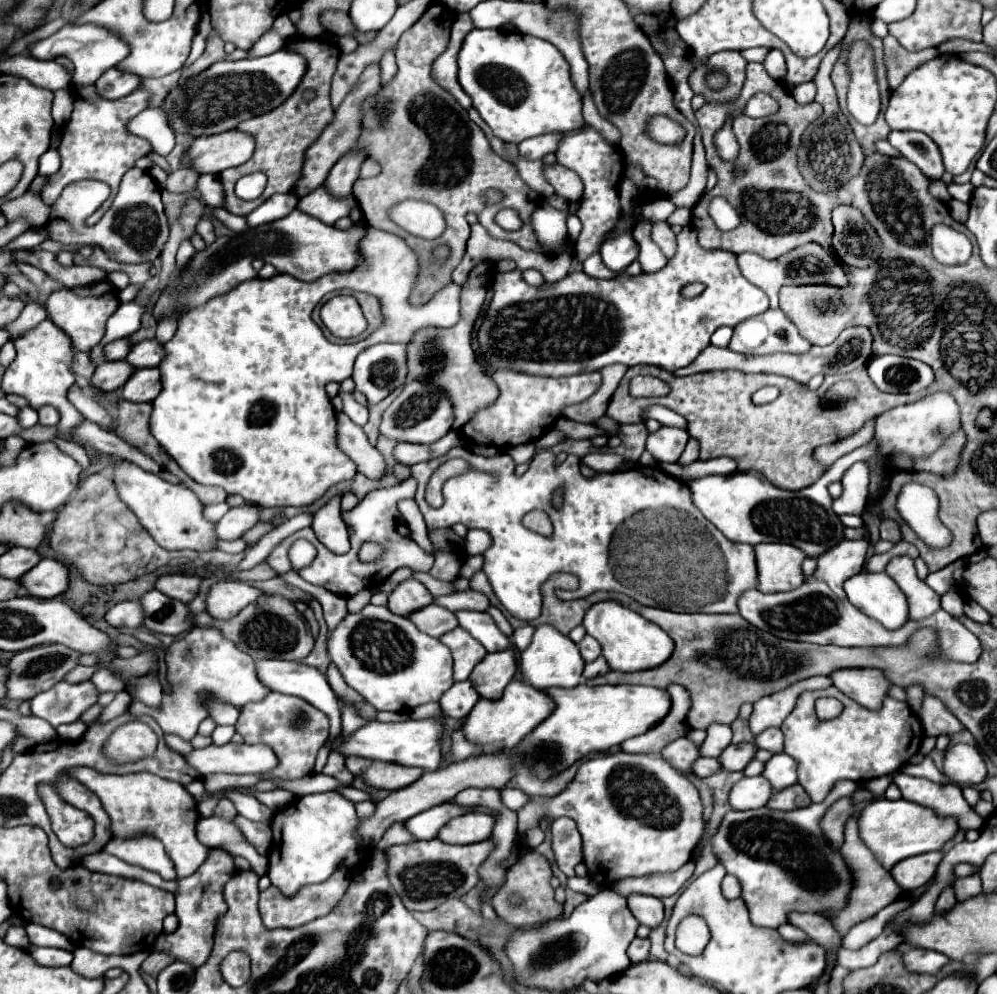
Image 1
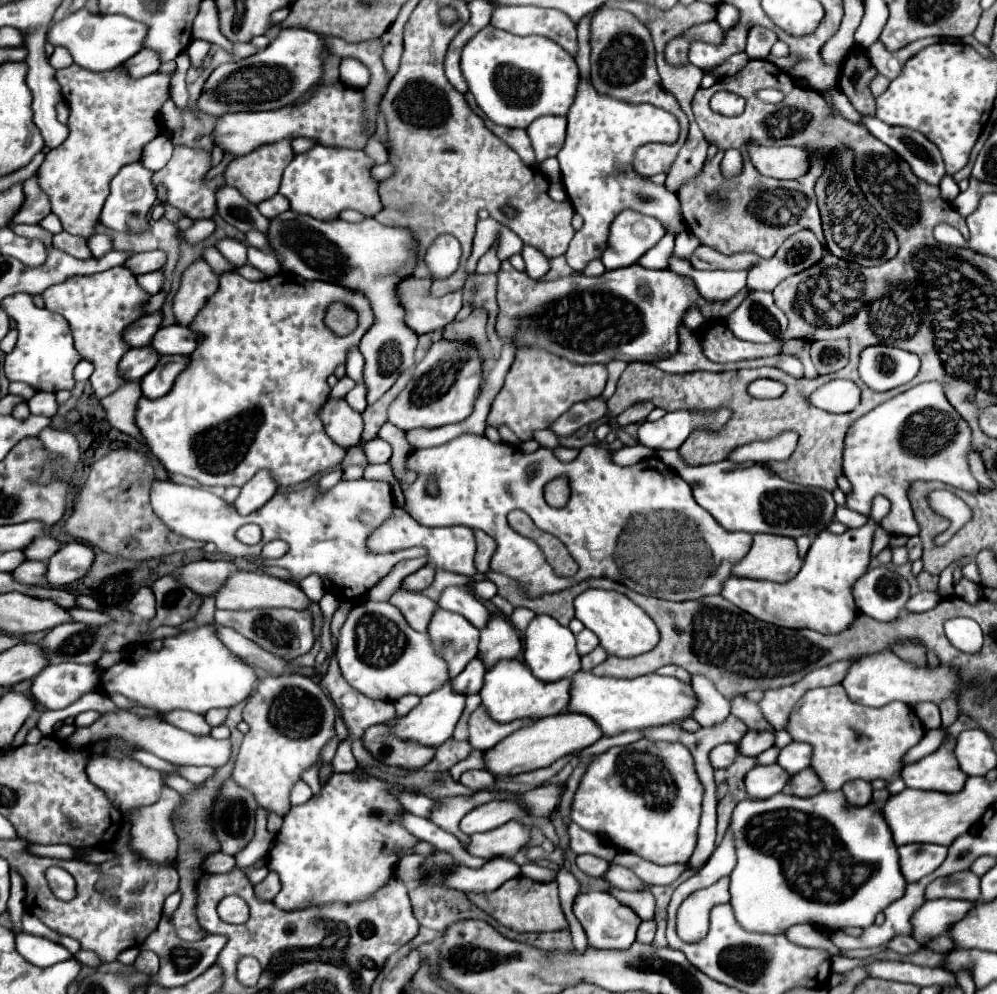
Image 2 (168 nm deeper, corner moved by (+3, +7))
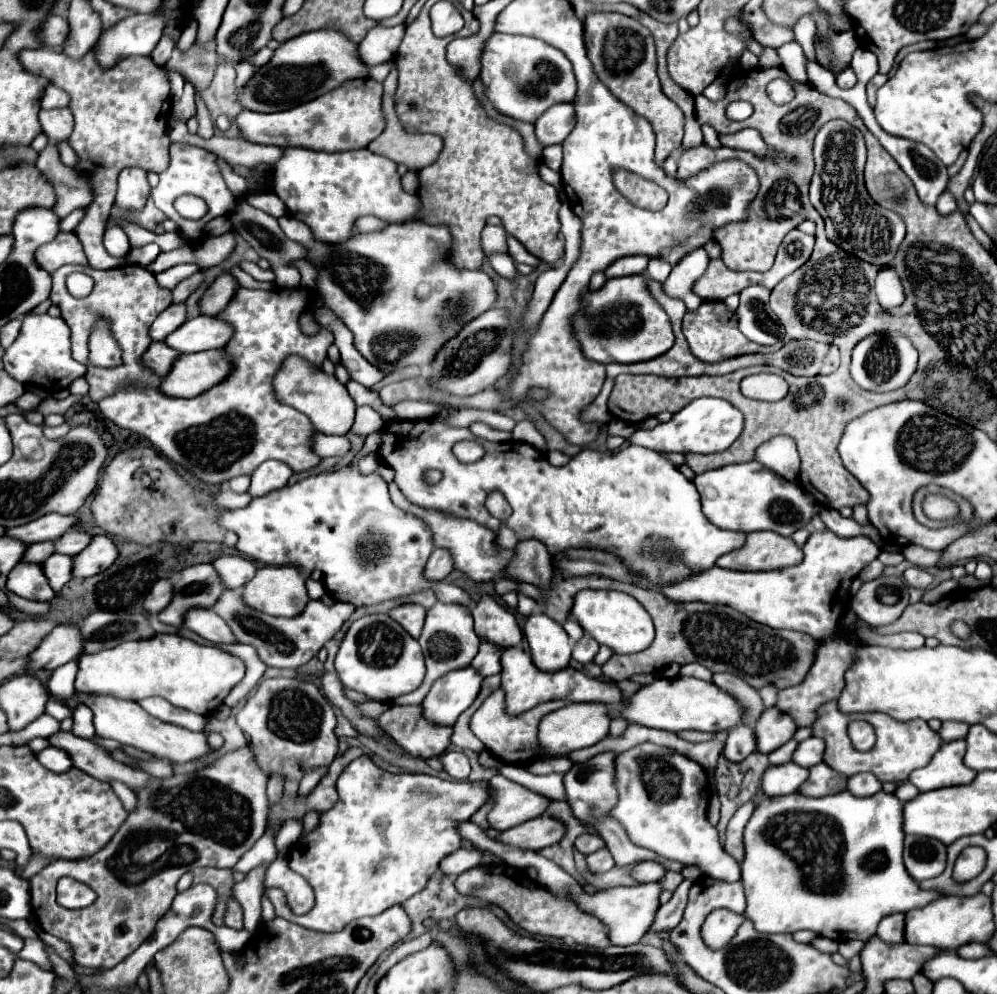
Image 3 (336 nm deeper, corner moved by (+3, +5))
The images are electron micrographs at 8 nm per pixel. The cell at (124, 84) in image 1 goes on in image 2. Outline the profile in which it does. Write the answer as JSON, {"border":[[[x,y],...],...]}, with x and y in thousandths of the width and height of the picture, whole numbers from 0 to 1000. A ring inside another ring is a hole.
{"border":[[[142,48],[136,56],[132,56],[128,62],[124,62],[124,66],[128,68],[128,72],[134,78],[142,78],[142,76],[148,76],[152,72],[158,72],[160,58],[158,58],[158,52],[156,50]]]}

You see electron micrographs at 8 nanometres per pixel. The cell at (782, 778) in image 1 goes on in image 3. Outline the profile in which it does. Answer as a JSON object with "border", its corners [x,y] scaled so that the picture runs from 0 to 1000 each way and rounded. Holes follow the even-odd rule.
{"border":[[[810,742],[806,746],[800,748],[800,753],[794,759],[794,767],[806,773],[818,771],[820,767],[824,767],[824,759],[826,759],[826,746],[822,742]]]}

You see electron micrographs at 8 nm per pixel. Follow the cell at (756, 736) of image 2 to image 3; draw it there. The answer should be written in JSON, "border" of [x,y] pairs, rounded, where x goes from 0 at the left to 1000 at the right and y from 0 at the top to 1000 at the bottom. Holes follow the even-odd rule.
{"border":[[[770,712],[758,724],[756,736],[758,736],[758,755],[762,759],[772,759],[774,755],[782,753],[796,740],[798,728],[794,728],[794,722],[790,722],[788,718],[782,718],[782,714]]]}

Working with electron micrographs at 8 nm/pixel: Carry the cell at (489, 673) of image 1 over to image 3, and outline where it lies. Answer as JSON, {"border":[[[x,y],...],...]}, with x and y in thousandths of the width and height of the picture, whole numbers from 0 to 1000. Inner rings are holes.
{"border":[[[485,600],[473,612],[473,622],[475,634],[483,646],[493,646],[504,654],[516,652],[524,646],[524,636],[518,628],[516,618],[489,600]]]}

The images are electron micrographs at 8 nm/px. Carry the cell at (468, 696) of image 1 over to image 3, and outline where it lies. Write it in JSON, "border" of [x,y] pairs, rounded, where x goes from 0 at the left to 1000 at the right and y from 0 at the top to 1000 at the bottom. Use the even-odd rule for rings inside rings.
{"border":[[[483,646],[481,654],[471,670],[475,674],[479,674],[485,682],[495,680],[502,676],[502,658],[504,658],[504,654],[497,654],[497,650],[493,650],[491,646]]]}

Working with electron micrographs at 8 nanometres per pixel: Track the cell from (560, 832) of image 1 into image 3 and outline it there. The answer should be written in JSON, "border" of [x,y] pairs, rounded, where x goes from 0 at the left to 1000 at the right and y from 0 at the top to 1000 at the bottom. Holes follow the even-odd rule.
{"border":[[[582,839],[580,843],[578,843],[578,847],[576,847],[576,851],[584,857],[584,859],[594,859],[594,857],[600,857],[600,855],[604,855],[608,849],[606,849],[606,845],[602,843],[602,841],[594,841],[594,839]]]}

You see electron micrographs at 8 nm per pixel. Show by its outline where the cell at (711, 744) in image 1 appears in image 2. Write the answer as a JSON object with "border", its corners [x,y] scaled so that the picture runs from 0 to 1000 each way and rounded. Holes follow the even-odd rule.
{"border":[[[702,678],[694,680],[694,692],[700,698],[700,712],[696,716],[696,724],[704,730],[712,730],[724,726],[732,718],[732,706],[718,694],[718,690]]]}

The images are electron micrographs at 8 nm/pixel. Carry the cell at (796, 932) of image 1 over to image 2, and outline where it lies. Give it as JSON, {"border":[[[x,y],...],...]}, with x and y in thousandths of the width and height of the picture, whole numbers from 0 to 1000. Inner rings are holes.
{"border":[[[804,930],[804,932],[796,932],[788,938],[788,942],[802,950],[802,952],[812,952],[812,954],[826,954],[830,956],[835,962],[841,960],[841,954],[830,946],[830,942],[826,942],[824,936],[820,936],[818,932],[812,932],[812,930]]]}

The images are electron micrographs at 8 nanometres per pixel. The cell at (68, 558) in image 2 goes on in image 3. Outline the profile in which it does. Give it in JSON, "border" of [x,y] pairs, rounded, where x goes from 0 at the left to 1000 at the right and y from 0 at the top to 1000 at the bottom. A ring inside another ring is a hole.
{"border":[[[94,539],[92,545],[72,559],[72,579],[88,581],[104,575],[116,563],[116,547],[108,539]]]}

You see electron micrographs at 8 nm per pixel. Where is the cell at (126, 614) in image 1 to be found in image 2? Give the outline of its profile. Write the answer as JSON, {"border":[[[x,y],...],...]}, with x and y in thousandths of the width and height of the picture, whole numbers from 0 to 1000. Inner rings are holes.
{"border":[[[144,590],[136,596],[136,600],[130,604],[128,614],[140,622],[140,624],[152,624],[154,616],[156,616],[156,602],[152,600],[152,592]]]}

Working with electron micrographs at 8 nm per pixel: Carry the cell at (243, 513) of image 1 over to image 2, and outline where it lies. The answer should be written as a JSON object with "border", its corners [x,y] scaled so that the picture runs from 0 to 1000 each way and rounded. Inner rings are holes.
{"border":[[[257,475],[257,479],[243,489],[241,499],[237,501],[235,509],[241,517],[251,517],[267,507],[277,497],[277,483],[273,483],[271,475]]]}

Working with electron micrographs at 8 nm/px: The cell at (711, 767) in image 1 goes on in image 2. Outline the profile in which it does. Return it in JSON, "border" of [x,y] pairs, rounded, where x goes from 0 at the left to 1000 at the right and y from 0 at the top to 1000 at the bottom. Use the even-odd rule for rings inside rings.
{"border":[[[724,748],[712,757],[712,767],[716,773],[730,773],[740,761],[740,748]]]}

